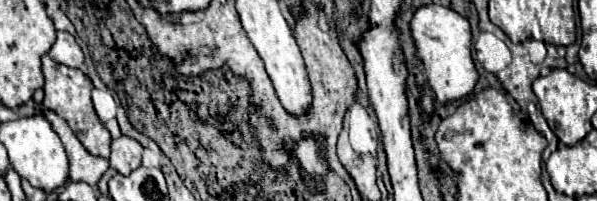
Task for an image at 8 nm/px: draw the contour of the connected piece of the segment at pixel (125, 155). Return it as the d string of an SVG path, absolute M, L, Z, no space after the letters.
M121 136L111 144L111 168L115 168L123 176L129 176L133 170L141 166L141 154L143 146L137 140Z

